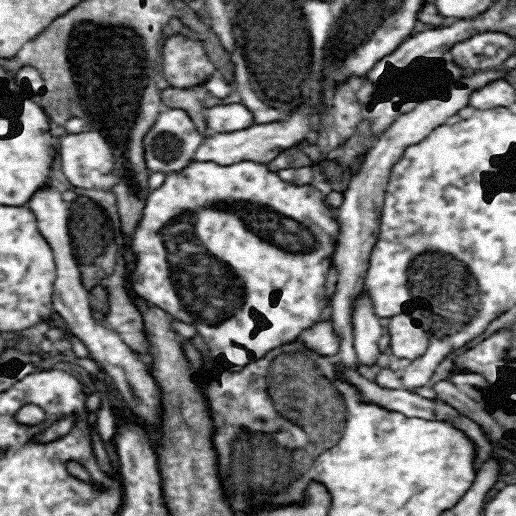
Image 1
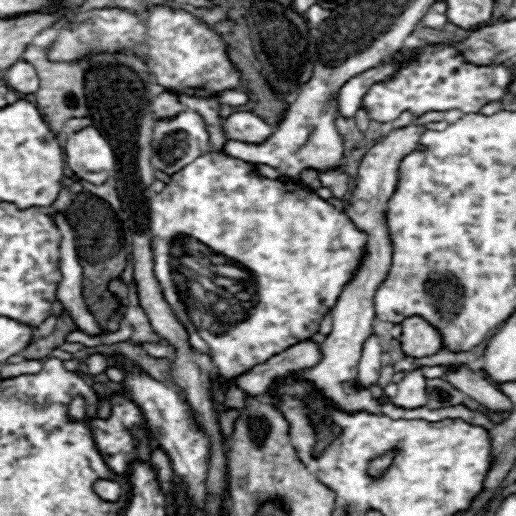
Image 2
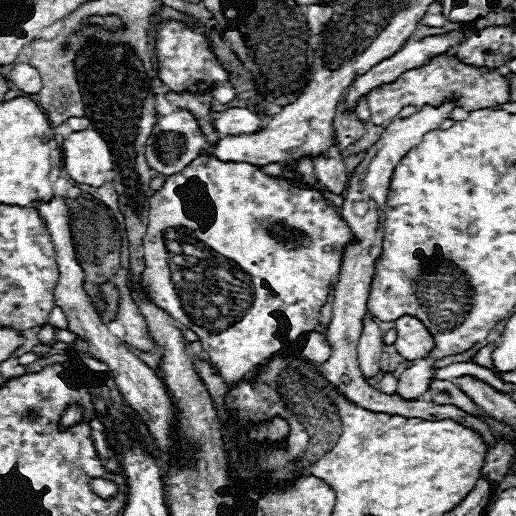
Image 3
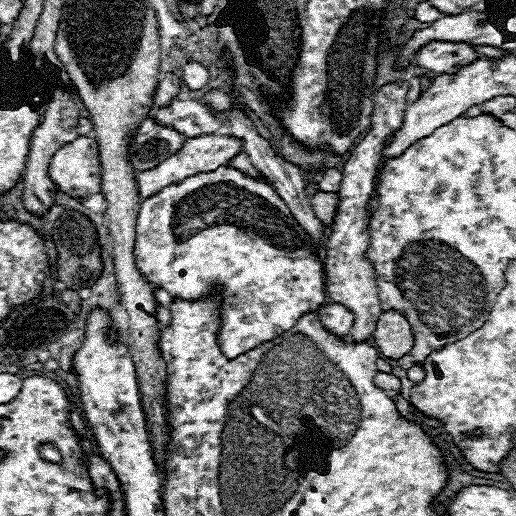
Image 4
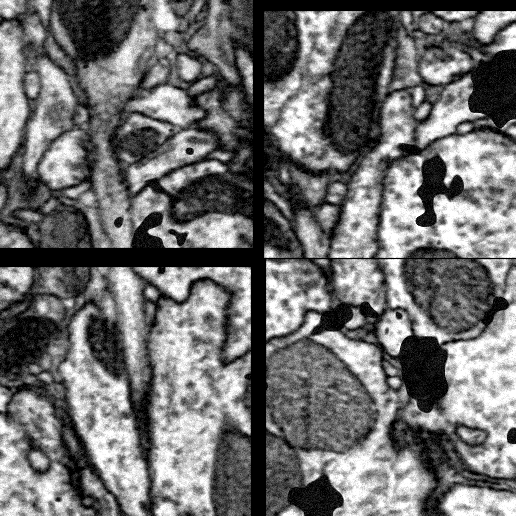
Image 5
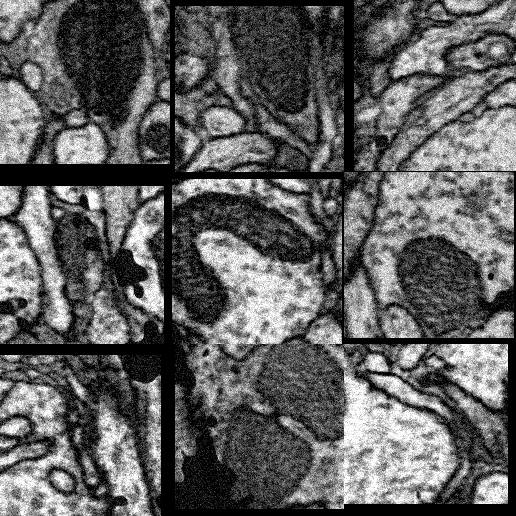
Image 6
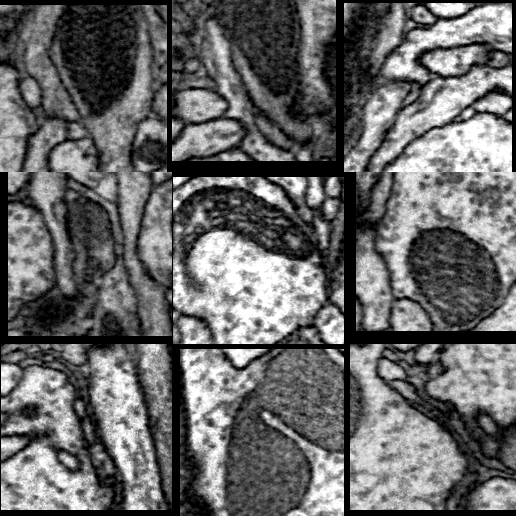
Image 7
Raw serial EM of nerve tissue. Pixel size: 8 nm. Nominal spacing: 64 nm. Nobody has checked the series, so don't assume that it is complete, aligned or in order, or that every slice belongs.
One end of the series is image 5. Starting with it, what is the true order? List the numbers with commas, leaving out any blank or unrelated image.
5, 4, 7, 6, 1, 3, 2

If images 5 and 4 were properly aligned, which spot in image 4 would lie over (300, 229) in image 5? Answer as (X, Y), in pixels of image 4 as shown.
(295, 218)

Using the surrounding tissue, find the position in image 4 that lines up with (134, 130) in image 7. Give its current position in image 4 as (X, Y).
(140, 126)

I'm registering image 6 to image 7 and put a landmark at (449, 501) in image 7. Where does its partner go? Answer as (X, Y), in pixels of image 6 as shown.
(435, 495)

